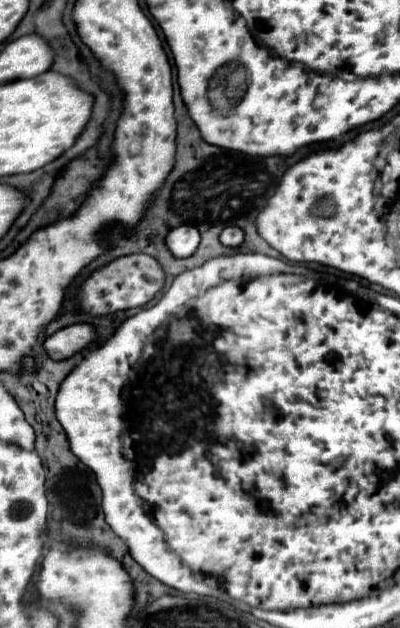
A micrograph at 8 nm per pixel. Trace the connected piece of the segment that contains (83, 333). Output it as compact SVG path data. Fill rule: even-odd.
M77 323L77 325L59 329L53 335L49 335L43 341L43 349L53 361L61 361L61 359L67 359L67 357L79 353L93 339L95 339L93 327L85 325L85 323Z

